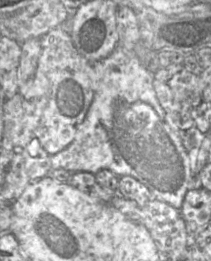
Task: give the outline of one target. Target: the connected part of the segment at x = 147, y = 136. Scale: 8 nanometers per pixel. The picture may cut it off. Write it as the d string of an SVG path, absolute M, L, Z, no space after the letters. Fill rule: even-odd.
M121 46L93 64L95 101L72 143L52 156L52 169L94 175L107 169L118 177L132 176L149 189L153 198L180 210L192 177L181 137L186 130L170 124L154 89L154 73L144 67L134 50Z

